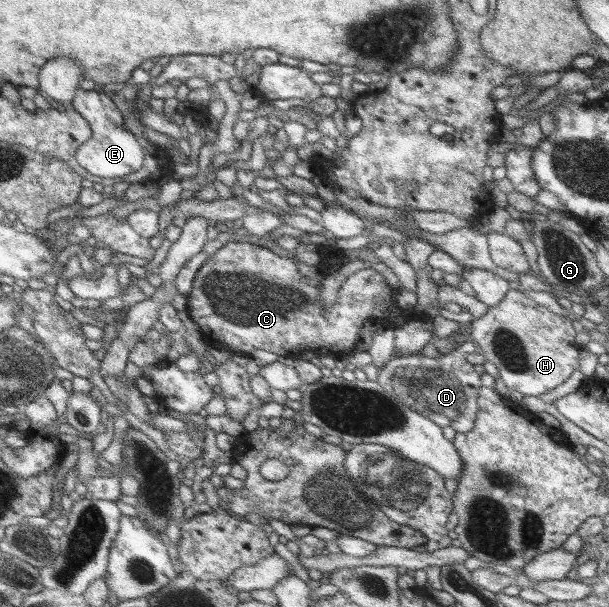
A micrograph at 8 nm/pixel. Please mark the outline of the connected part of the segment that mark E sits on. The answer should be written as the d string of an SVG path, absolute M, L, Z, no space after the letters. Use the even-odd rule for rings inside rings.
M79 88L72 100L72 107L89 124L92 135L76 150L76 161L89 174L101 178L125 177L129 173L138 171L143 164L144 157L135 138L123 127L125 116L106 92L84 90Z

